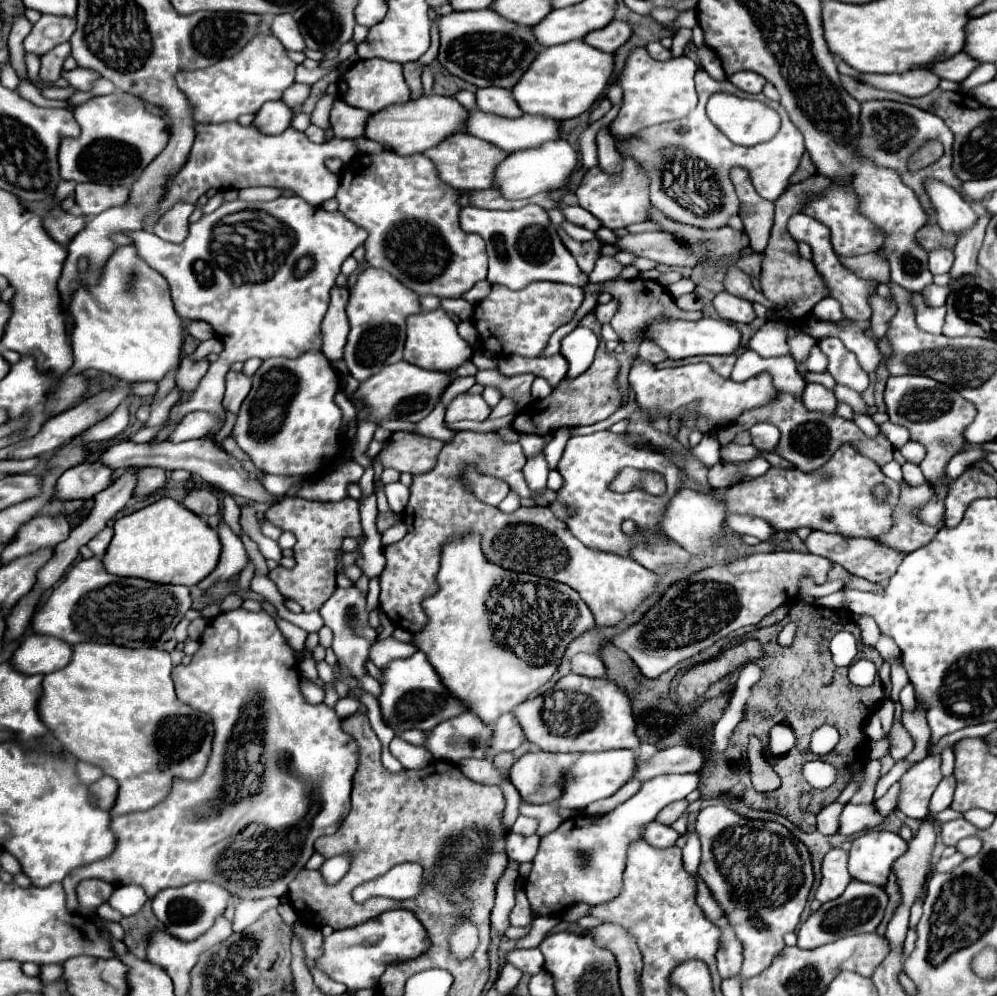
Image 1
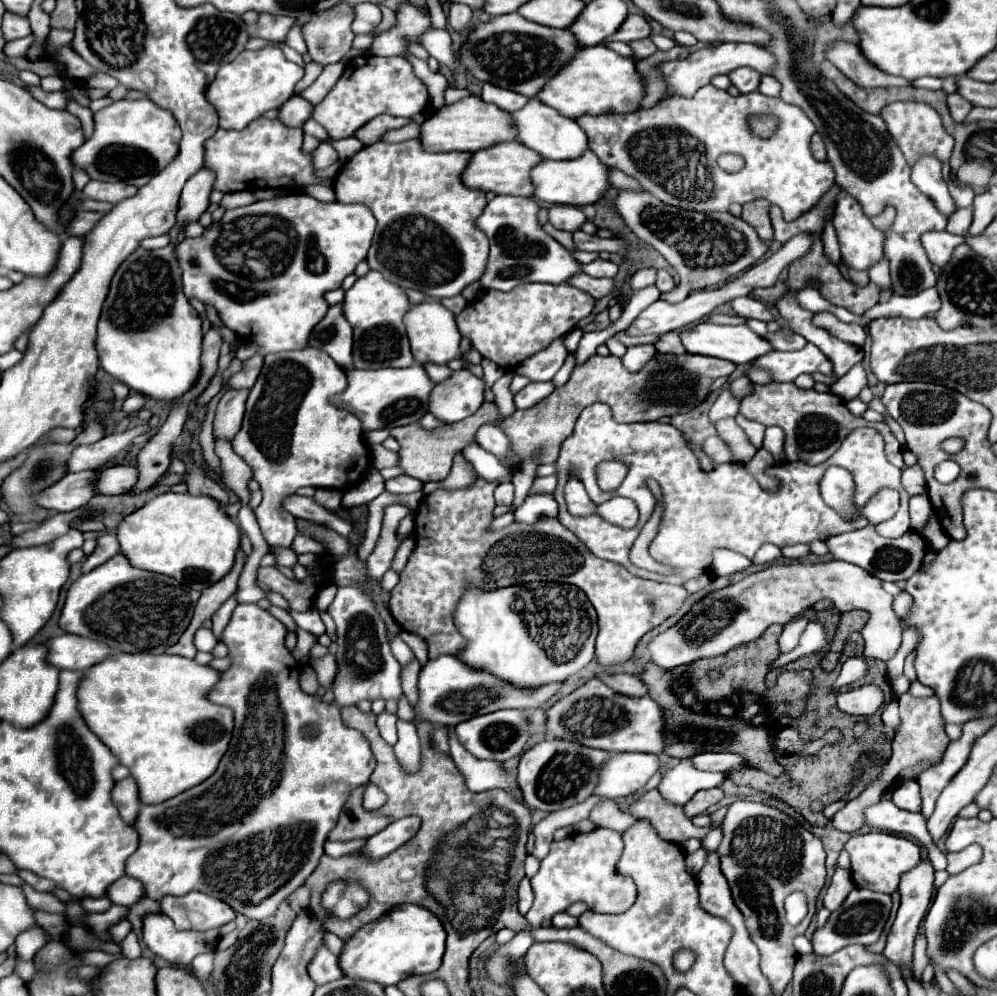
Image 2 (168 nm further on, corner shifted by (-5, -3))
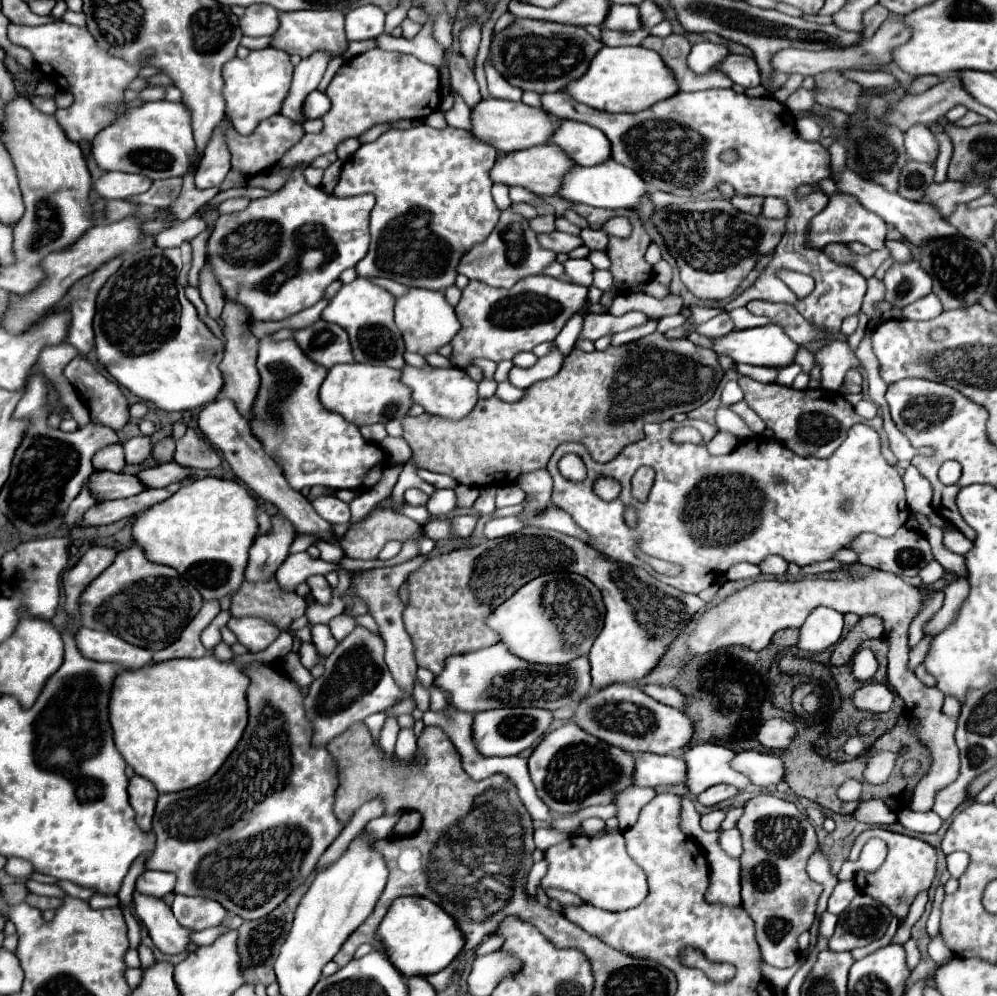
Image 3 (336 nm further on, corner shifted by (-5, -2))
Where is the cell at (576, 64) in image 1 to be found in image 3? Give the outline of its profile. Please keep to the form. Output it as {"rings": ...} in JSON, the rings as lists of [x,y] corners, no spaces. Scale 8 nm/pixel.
{"rings":[[[602,47],[590,61],[588,71],[570,81],[564,89],[574,101],[606,113],[638,113],[678,91],[672,71],[658,53],[644,47]]]}

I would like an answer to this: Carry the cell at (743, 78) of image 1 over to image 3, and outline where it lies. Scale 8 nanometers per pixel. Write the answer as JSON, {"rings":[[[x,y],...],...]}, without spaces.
{"rings":[[[732,55],[728,61],[724,61],[722,71],[738,85],[746,87],[756,87],[760,85],[760,71],[754,61],[754,57],[748,55]]]}

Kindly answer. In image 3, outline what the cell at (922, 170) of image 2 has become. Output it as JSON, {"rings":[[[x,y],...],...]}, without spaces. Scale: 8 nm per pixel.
{"rings":[[[914,125],[906,131],[906,153],[910,161],[918,163],[936,163],[938,157],[938,141],[932,135],[932,131],[924,125]]]}

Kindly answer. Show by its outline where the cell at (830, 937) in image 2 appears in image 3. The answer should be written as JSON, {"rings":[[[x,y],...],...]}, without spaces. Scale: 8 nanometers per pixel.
{"rings":[[[858,893],[838,915],[834,935],[828,939],[828,949],[852,951],[856,947],[864,947],[886,933],[890,919],[892,913],[886,905],[864,893]]]}

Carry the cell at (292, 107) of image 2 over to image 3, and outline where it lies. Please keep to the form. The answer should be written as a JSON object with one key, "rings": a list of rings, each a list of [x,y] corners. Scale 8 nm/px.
{"rings":[[[314,91],[314,93],[310,93],[310,95],[306,97],[302,113],[304,113],[306,119],[318,119],[318,117],[322,117],[328,109],[330,109],[328,97],[326,97],[324,93],[320,93],[320,91]]]}

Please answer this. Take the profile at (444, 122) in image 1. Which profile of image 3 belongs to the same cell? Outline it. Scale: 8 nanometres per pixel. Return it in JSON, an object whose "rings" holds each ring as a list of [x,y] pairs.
{"rings":[[[482,99],[470,109],[470,121],[472,121],[472,127],[468,131],[472,137],[494,147],[496,151],[500,149],[508,153],[508,151],[528,149],[532,145],[546,143],[548,137],[552,135],[552,129],[556,129],[556,121],[560,119],[552,117],[542,109],[532,109],[522,101],[514,103],[514,101],[500,101],[500,99]]]}

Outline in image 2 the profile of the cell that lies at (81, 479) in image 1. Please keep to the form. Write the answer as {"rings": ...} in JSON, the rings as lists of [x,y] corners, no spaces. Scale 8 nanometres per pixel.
{"rings":[[[110,466],[100,472],[96,490],[100,494],[126,494],[138,482],[138,470],[134,466]]]}

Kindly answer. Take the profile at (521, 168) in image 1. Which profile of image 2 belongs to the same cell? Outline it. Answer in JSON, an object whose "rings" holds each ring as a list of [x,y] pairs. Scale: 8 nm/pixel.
{"rings":[[[592,150],[584,152],[582,158],[576,160],[544,160],[532,170],[532,182],[536,186],[534,196],[548,204],[572,204],[572,206],[588,206],[596,204],[610,190],[610,166],[604,166]]]}

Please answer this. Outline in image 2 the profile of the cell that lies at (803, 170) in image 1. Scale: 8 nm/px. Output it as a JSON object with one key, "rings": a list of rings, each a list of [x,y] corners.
{"rings":[[[817,132],[812,136],[810,148],[812,154],[818,158],[818,160],[824,160],[827,157],[826,146],[822,140],[822,136]]]}

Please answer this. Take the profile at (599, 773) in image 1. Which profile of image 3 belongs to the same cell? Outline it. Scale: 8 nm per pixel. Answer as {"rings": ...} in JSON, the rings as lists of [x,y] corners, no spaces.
{"rings":[[[642,753],[634,759],[632,785],[638,787],[658,787],[684,783],[684,761],[672,755]]]}

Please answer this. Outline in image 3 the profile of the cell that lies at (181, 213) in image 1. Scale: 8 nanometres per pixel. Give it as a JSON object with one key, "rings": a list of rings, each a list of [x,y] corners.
{"rings":[[[224,117],[222,123],[214,129],[214,135],[204,151],[204,157],[200,161],[200,167],[196,171],[196,187],[198,189],[208,189],[208,187],[216,187],[222,185],[224,177],[230,171],[230,153],[226,149],[224,143],[224,135],[222,131],[228,127],[228,119]]]}

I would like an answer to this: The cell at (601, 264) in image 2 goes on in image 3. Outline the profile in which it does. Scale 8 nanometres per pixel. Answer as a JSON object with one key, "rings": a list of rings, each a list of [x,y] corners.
{"rings":[[[568,259],[564,263],[566,269],[566,281],[570,283],[580,283],[584,287],[592,285],[592,275],[594,275],[594,265],[588,259]]]}

